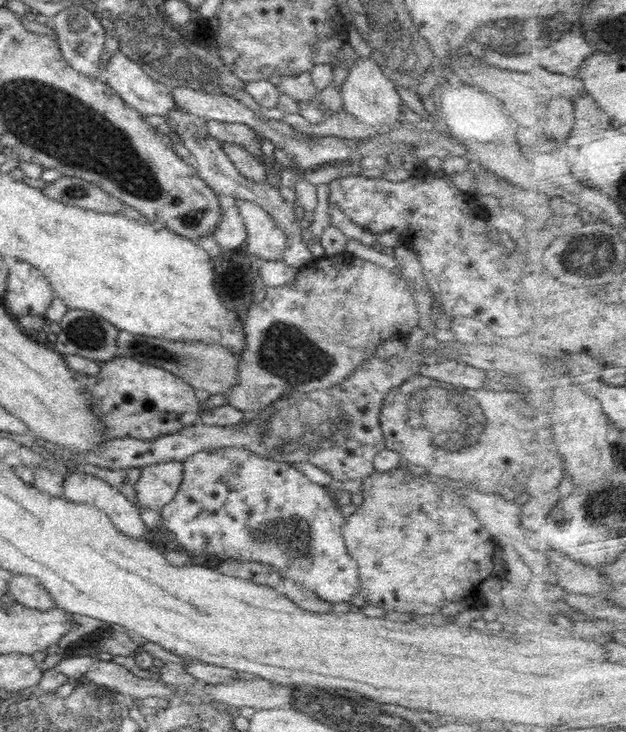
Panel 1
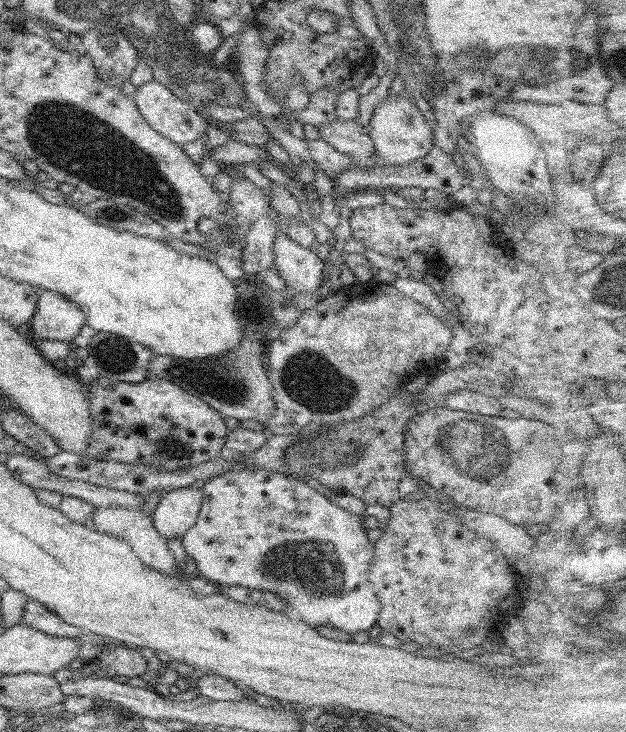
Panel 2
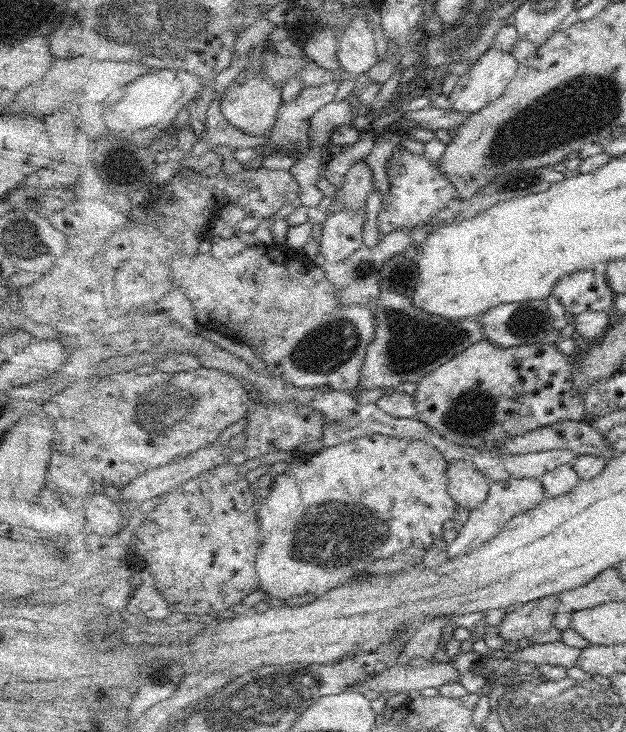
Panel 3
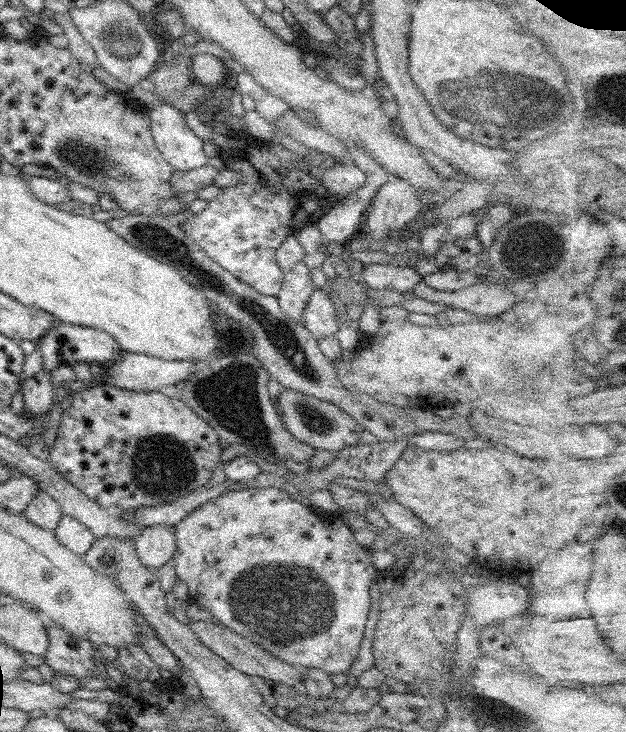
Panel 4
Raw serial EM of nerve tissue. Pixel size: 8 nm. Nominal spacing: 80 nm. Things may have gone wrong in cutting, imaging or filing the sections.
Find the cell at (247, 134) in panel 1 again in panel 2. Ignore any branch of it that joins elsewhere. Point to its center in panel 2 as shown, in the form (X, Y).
(234, 153)

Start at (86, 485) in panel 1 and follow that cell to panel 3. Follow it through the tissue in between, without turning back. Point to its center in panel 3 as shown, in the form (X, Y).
(514, 495)

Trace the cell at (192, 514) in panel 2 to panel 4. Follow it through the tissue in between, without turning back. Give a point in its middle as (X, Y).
(156, 545)

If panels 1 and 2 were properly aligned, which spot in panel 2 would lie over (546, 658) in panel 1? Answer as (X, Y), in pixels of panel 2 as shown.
(567, 688)

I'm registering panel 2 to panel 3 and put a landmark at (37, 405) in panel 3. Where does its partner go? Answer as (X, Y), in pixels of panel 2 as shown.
(605, 451)

